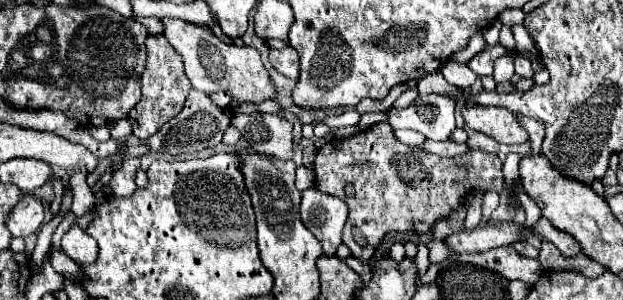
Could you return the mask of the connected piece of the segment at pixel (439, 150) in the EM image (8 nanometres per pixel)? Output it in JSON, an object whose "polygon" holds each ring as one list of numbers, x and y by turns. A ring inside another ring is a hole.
{"polygon":[[426,140,426,144,422,146,426,152,436,154,436,156,446,156,446,158,458,158,470,152,468,144,456,144,452,140,446,142,434,142,434,140]]}

